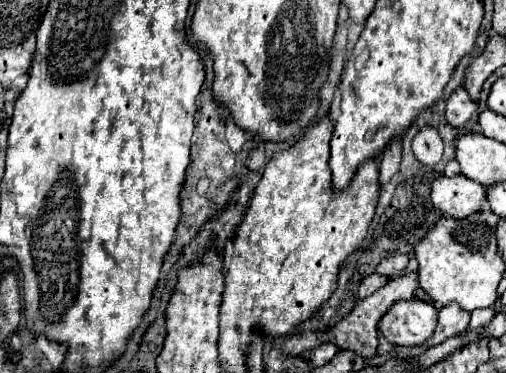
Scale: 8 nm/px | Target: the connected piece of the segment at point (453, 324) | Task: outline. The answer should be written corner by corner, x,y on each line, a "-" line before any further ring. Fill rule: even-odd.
445,304
439,310
439,324
435,328
435,334
425,340
425,346
437,346
443,340
455,336
457,332
463,332
469,326
469,312
463,312
463,308
457,308
457,304

